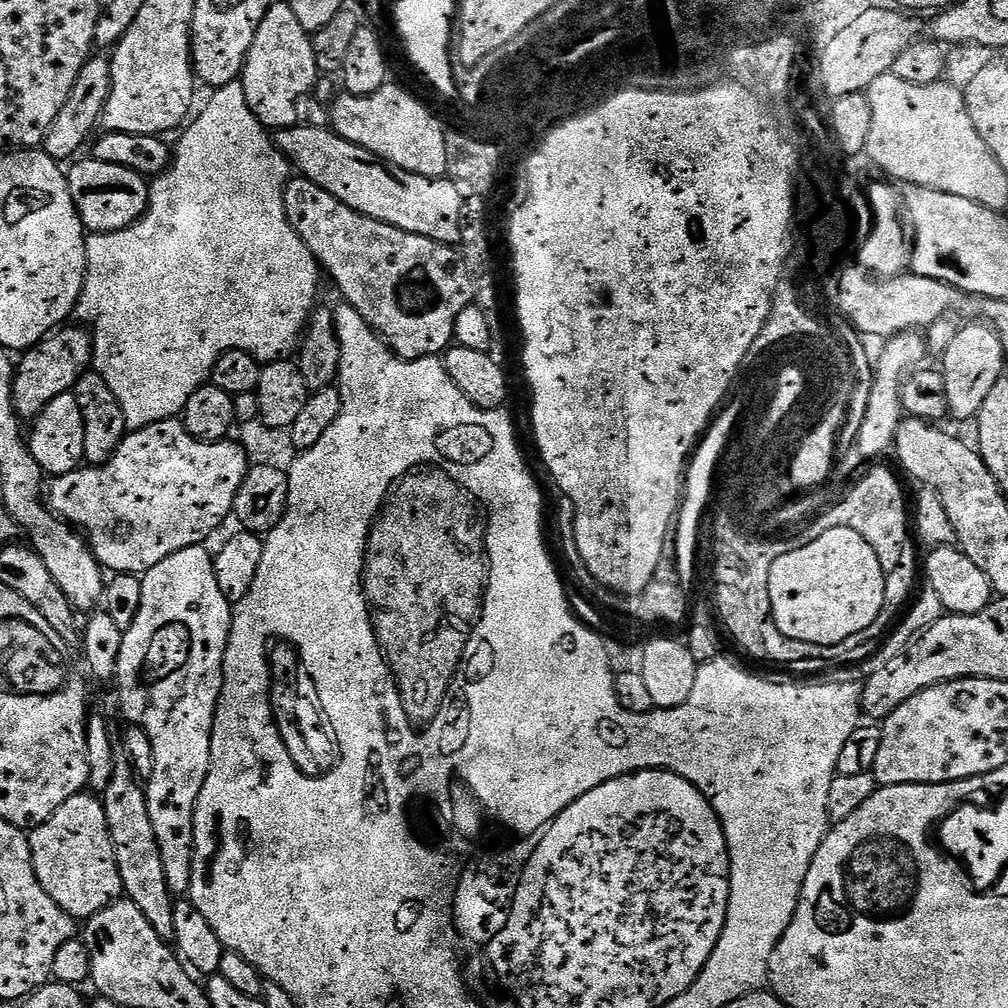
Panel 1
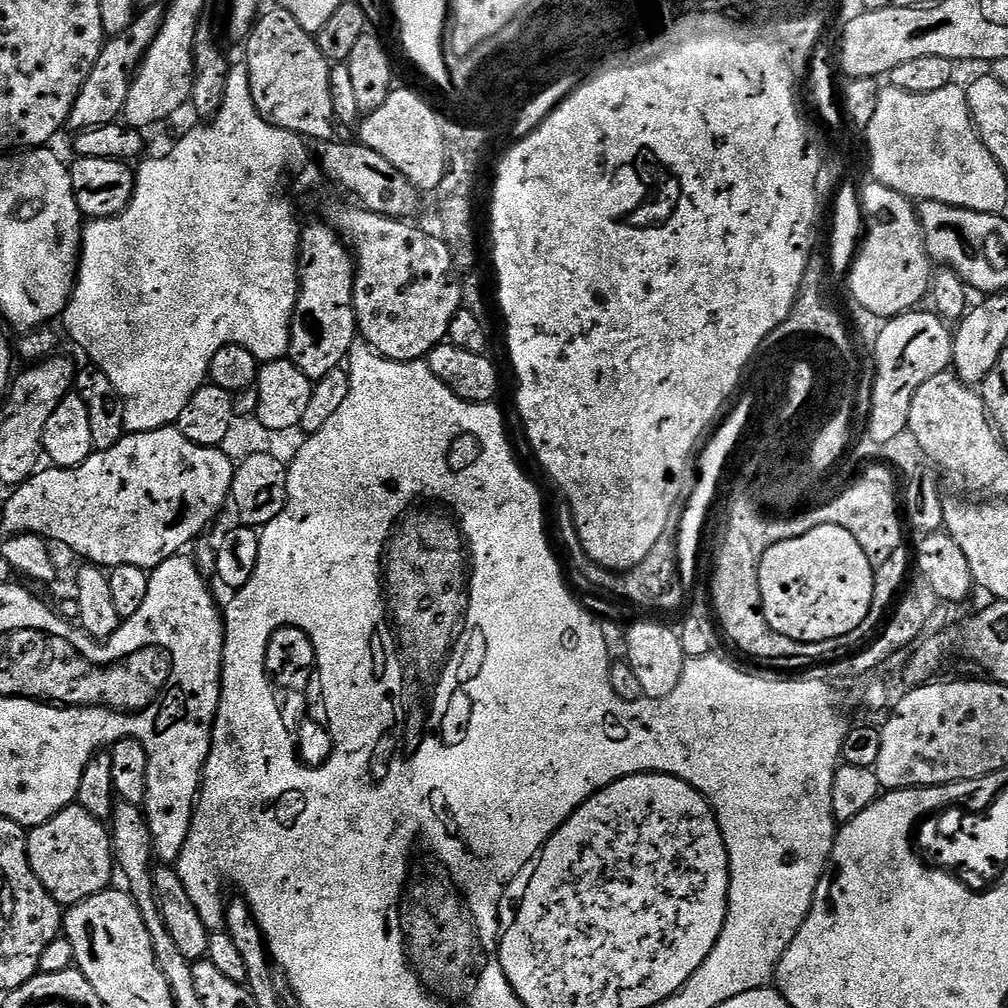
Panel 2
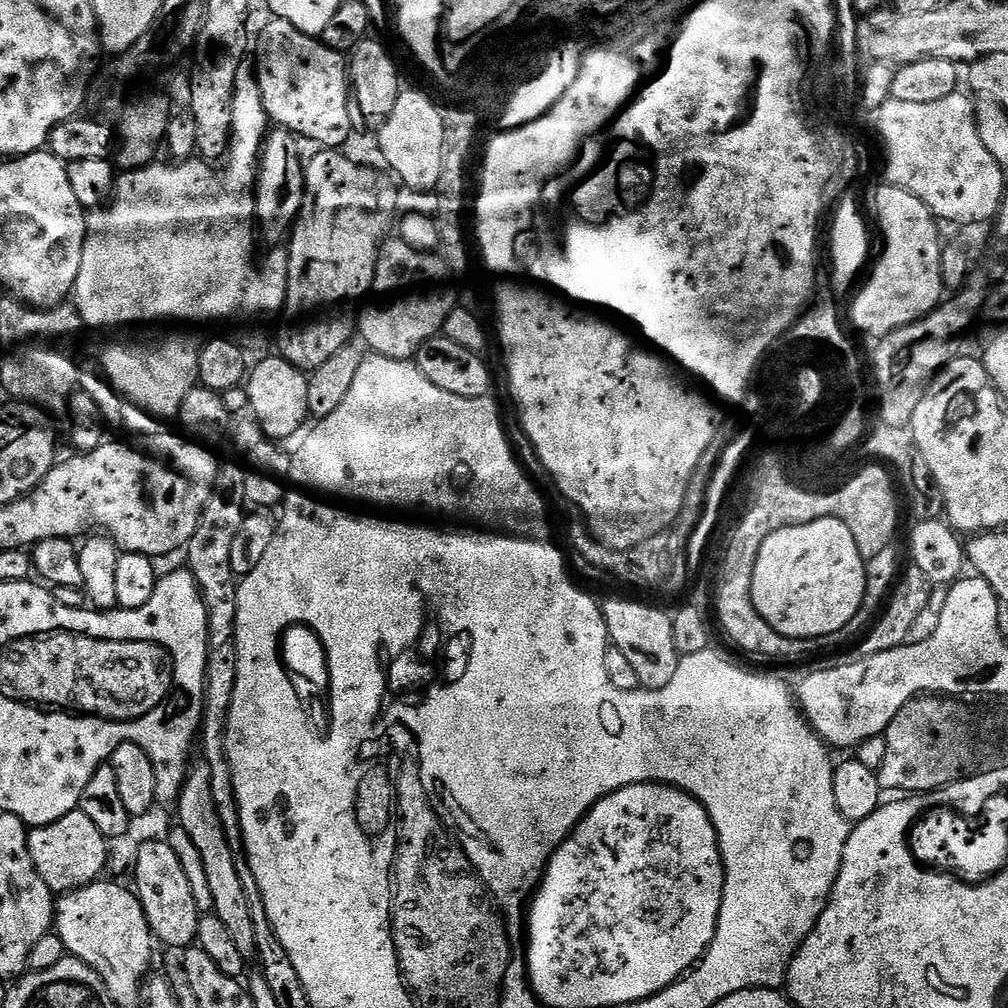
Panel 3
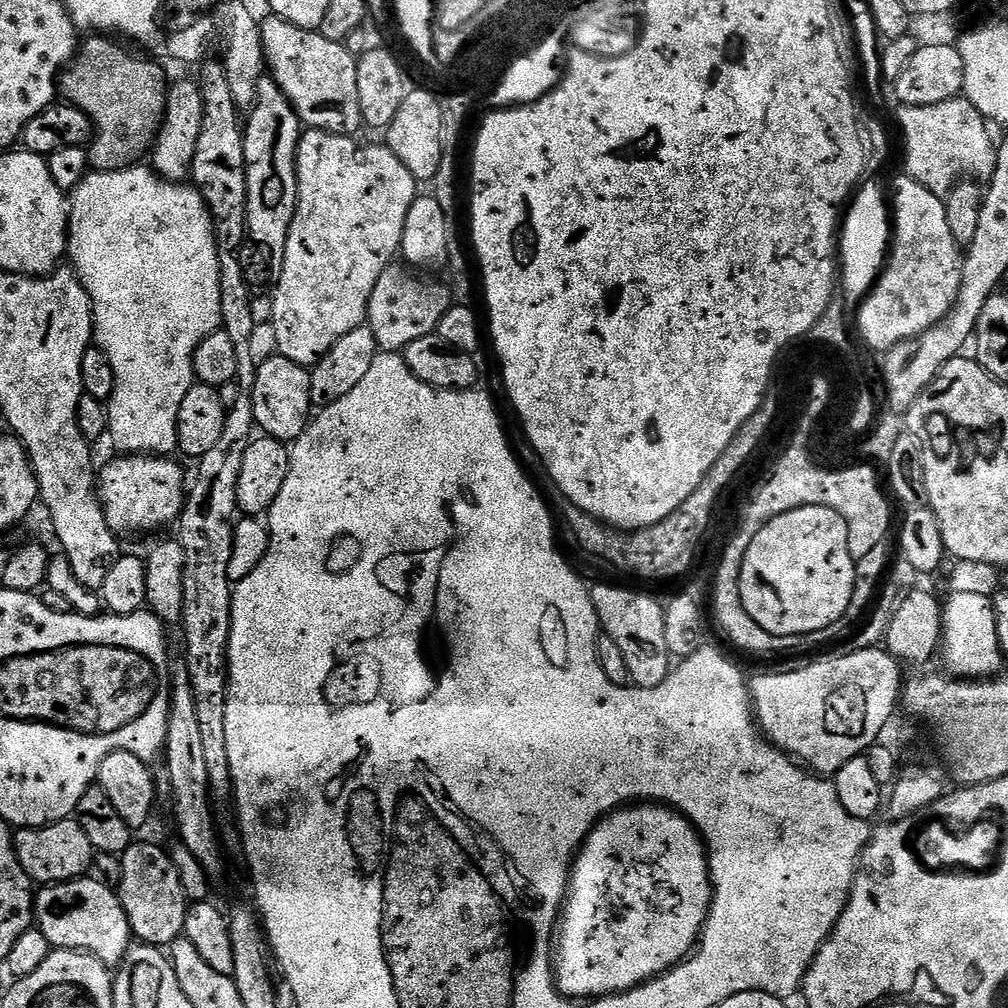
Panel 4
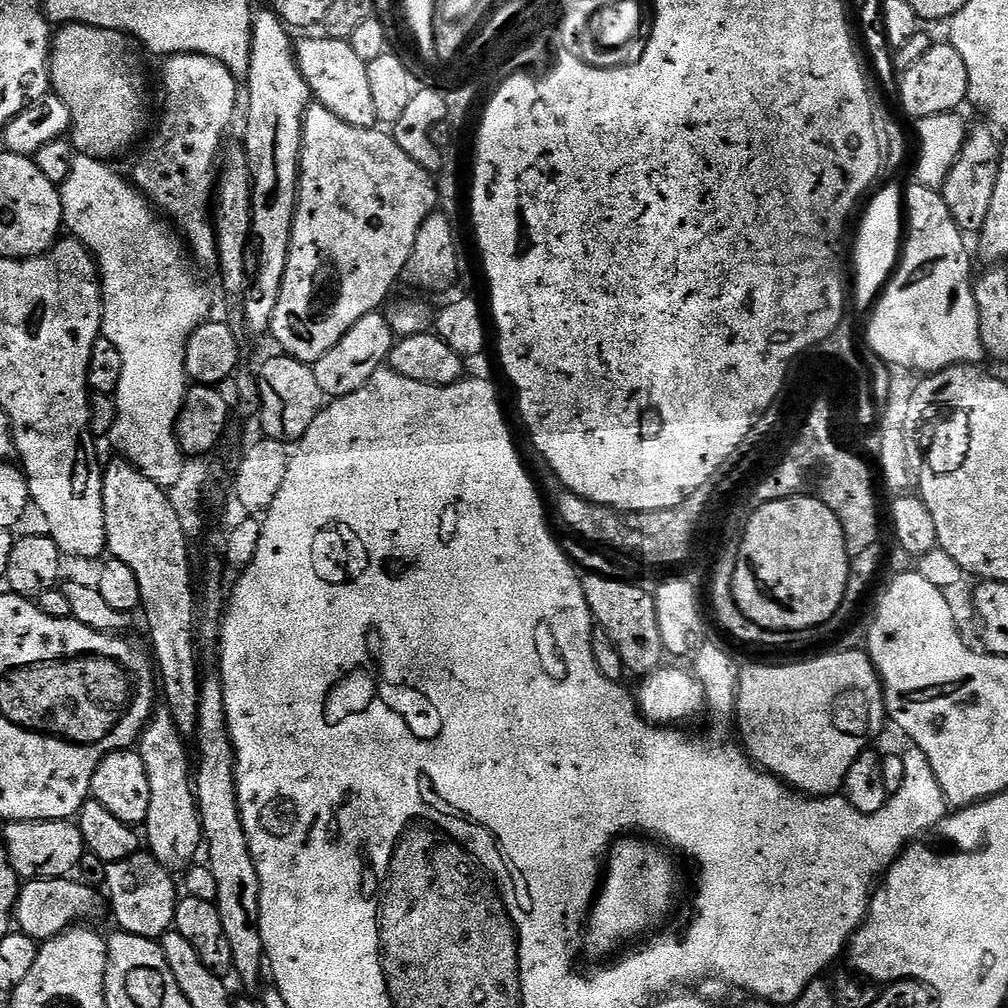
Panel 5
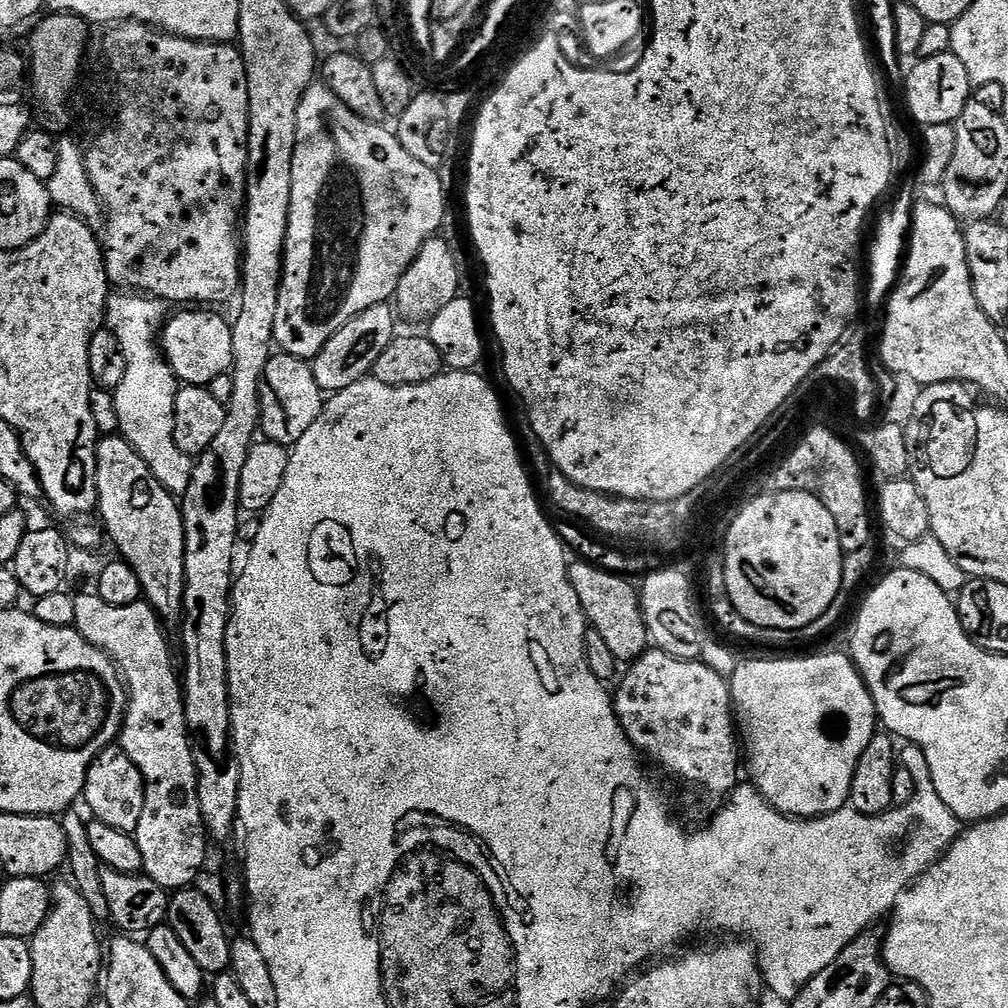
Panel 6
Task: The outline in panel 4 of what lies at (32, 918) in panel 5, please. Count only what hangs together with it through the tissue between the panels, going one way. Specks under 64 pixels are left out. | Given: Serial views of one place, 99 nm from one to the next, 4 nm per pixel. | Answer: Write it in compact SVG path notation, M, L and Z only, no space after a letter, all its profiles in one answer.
M90 877L41 887L34 898L34 918L55 949L89 952L104 964L116 966L132 946L132 927L117 891Z

